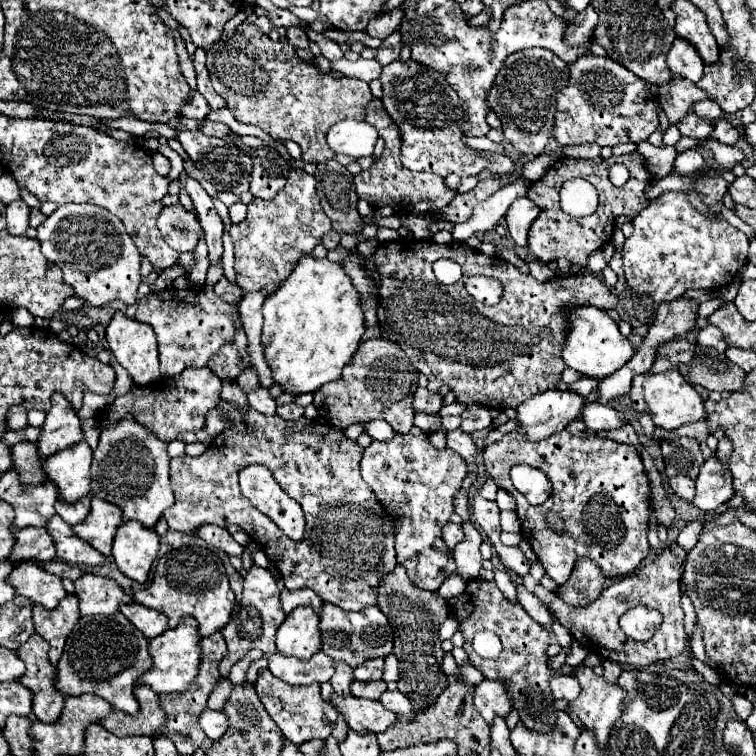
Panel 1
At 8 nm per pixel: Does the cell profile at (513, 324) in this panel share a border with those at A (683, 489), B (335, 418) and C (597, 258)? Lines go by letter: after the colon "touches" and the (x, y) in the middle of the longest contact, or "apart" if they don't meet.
A: apart
B: touches (405, 353)
C: touches (592, 272)

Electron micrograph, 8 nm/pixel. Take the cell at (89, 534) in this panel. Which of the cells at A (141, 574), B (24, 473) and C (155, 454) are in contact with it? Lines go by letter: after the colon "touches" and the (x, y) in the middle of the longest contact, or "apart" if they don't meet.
A: touches (113, 538)
B: apart
C: touches (111, 504)

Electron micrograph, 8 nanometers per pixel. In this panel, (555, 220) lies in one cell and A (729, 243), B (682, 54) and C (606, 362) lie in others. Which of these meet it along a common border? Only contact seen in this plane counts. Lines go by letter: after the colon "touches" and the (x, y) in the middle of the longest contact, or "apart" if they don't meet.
A: touches (640, 210)
B: apart
C: apart

